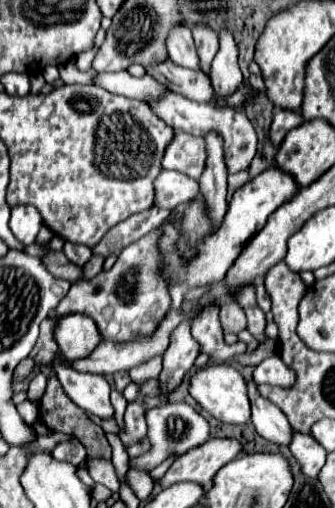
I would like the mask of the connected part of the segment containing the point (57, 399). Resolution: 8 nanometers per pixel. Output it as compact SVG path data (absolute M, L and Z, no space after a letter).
M57 377L49 379L45 395L39 399L39 419L55 433L75 435L91 459L111 459L111 445L99 425L77 407L63 391Z

